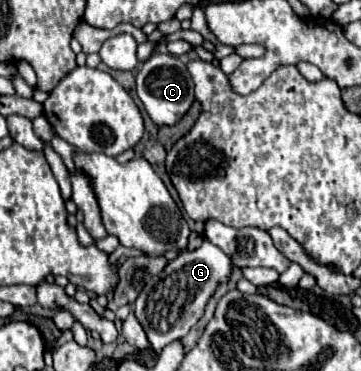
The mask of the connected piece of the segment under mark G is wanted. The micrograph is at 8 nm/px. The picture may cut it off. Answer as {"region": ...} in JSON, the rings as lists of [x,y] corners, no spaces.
{"region":[[[203,241],[197,249],[179,251],[175,259],[171,259],[165,269],[151,277],[137,301],[133,303],[133,311],[141,327],[145,329],[151,347],[159,353],[165,345],[175,339],[181,339],[189,333],[189,329],[203,317],[209,299],[215,295],[219,285],[227,283],[233,271],[233,261],[211,241]]]}

